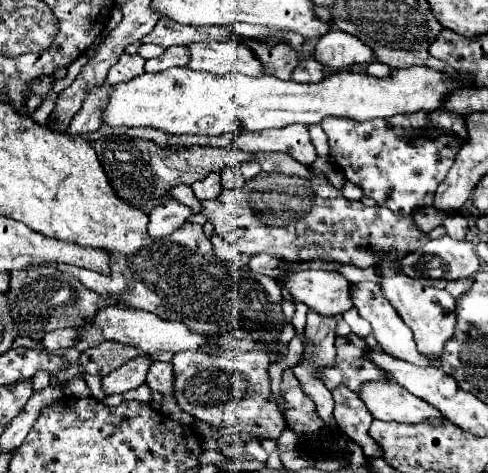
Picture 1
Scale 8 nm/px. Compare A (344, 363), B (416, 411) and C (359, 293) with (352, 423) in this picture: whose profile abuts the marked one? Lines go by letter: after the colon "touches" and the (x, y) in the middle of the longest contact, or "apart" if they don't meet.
A: touches (346, 388)
B: touches (365, 405)
C: apart

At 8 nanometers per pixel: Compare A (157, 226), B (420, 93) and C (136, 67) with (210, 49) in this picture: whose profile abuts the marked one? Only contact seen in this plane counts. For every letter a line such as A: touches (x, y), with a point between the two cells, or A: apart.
A: apart
B: touches (226, 73)
C: apart

